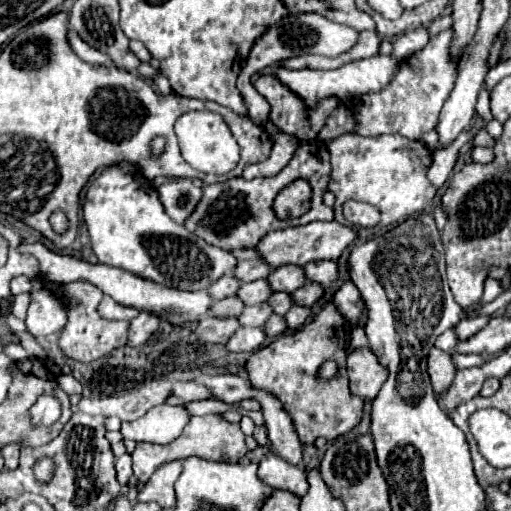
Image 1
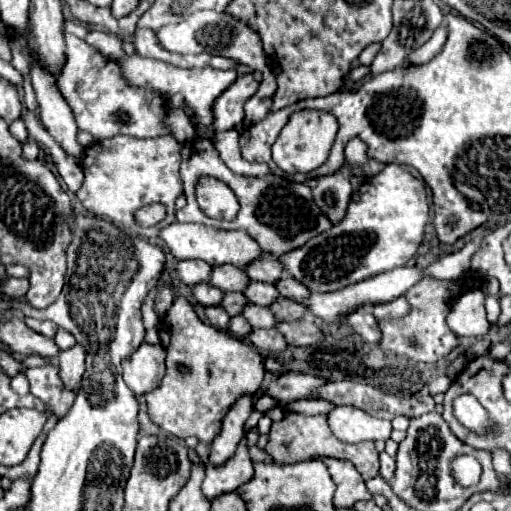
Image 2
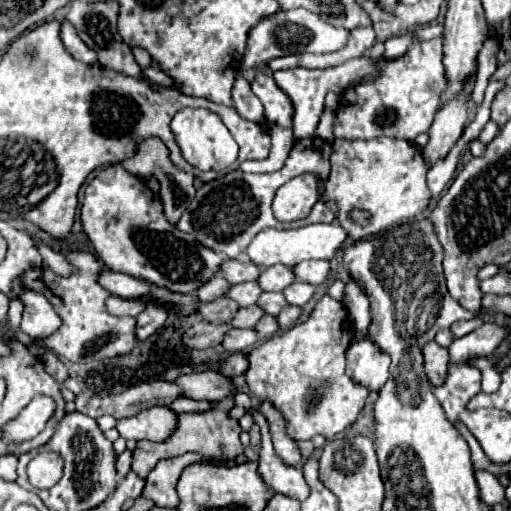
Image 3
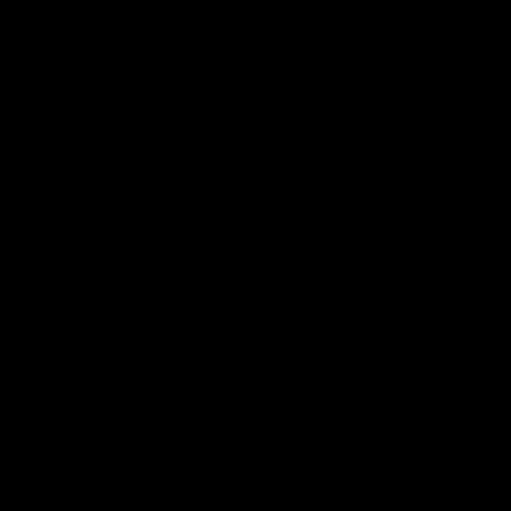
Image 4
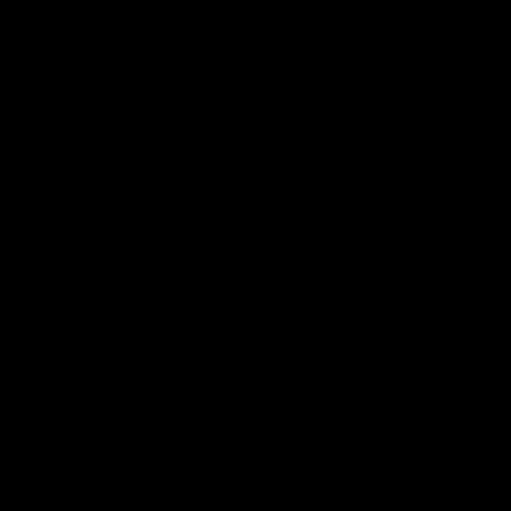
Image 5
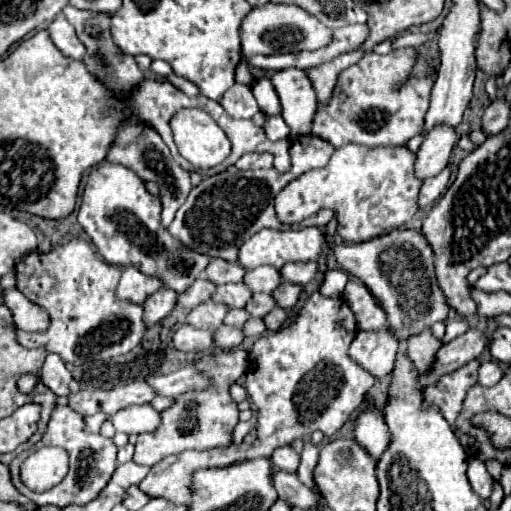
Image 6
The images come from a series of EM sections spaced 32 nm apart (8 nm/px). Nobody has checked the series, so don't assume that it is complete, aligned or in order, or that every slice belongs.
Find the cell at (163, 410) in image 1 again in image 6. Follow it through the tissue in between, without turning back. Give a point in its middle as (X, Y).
(139, 418)

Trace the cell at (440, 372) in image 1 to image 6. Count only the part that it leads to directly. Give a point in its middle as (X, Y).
(421, 348)

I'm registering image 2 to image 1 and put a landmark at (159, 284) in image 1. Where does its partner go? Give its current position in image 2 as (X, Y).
(351, 284)

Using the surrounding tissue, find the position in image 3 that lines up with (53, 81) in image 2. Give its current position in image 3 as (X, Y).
(457, 81)

